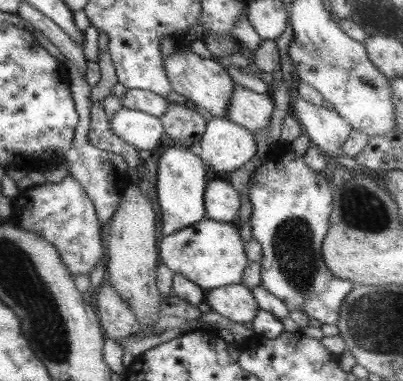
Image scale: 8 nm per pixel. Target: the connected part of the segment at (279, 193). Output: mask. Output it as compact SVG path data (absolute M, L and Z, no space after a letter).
M291 151L283 157L273 155L258 165L249 180L249 199L253 206L250 226L252 236L262 247L261 285L279 298L290 311L300 311L322 324L336 324L340 307L346 295L354 288L352 281L336 278L324 263L322 246L330 228L329 218L333 209L333 186L322 172L315 172L303 158L296 158Z

